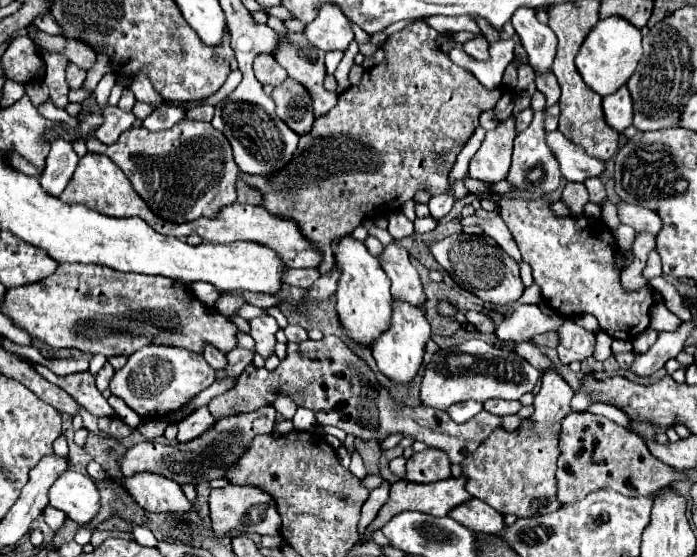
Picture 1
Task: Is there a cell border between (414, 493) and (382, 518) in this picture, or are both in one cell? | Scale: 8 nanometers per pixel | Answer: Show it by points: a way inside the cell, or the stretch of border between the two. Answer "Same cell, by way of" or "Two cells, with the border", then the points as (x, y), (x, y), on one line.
Same cell, by way of (398, 507)

